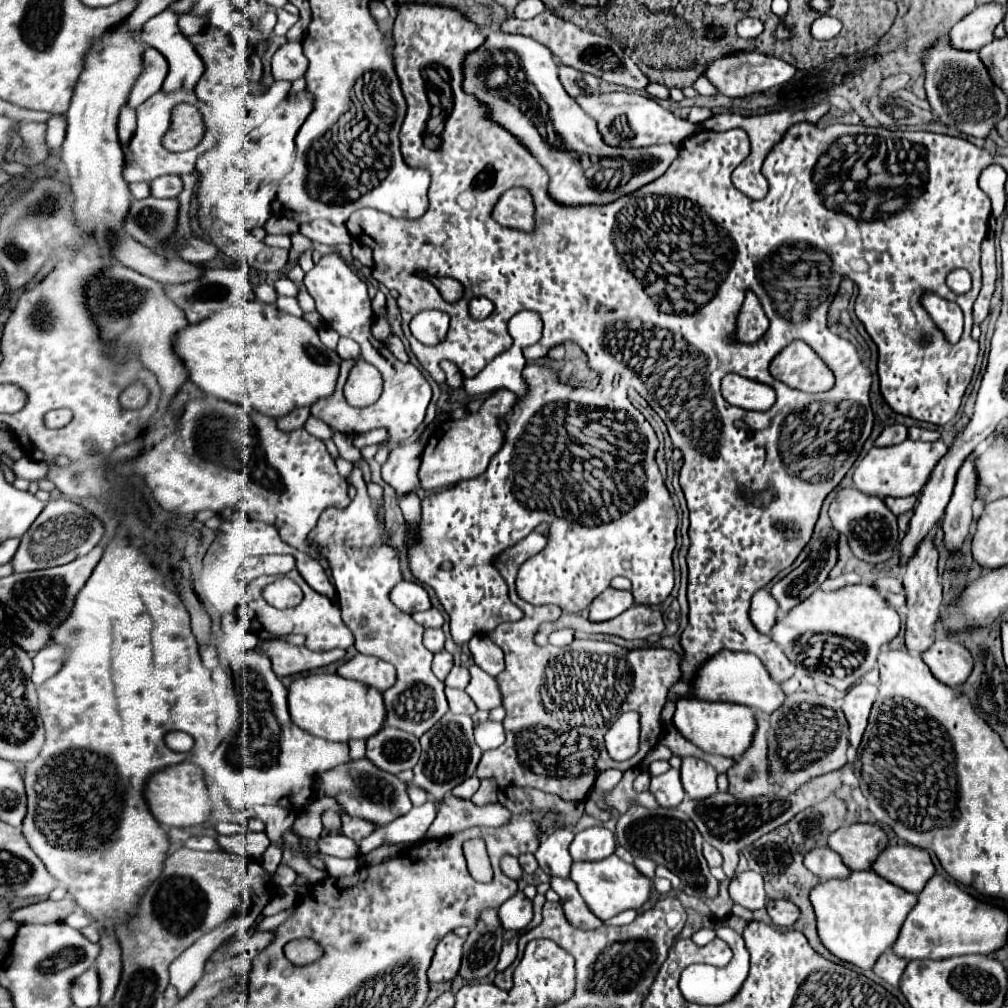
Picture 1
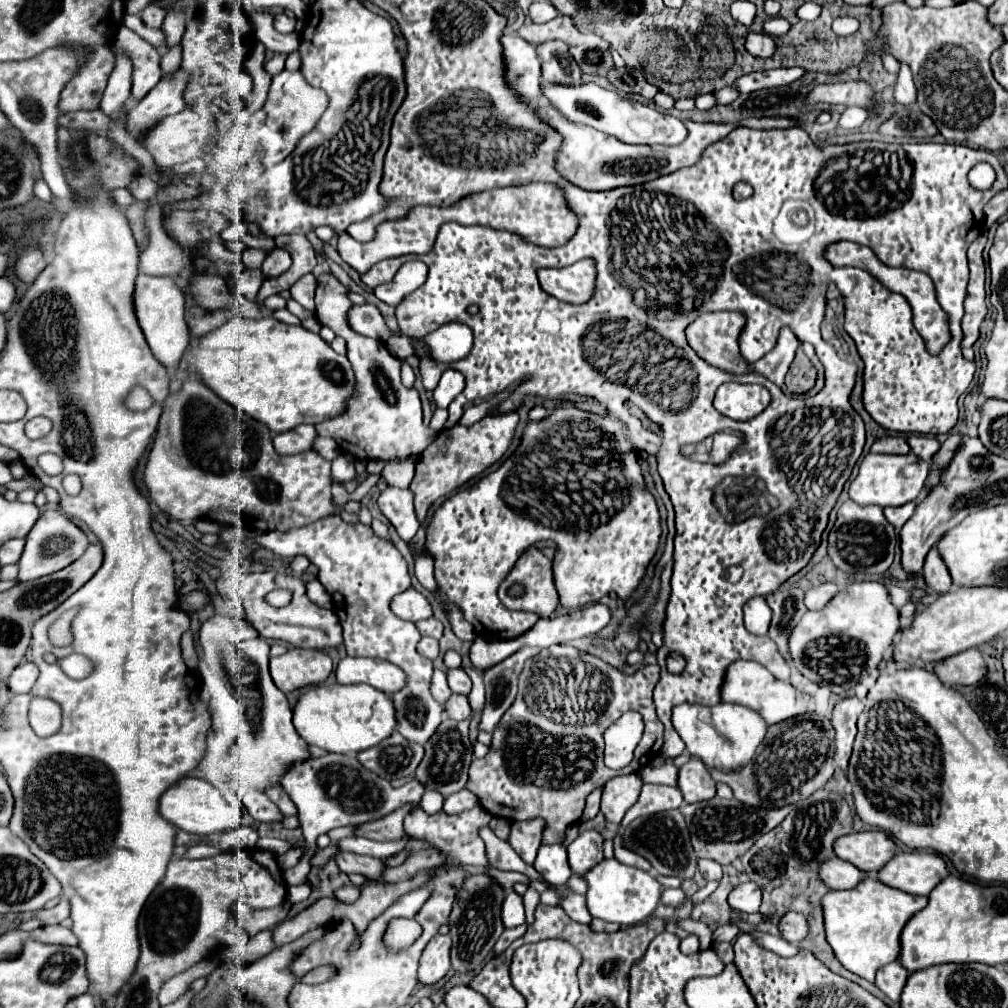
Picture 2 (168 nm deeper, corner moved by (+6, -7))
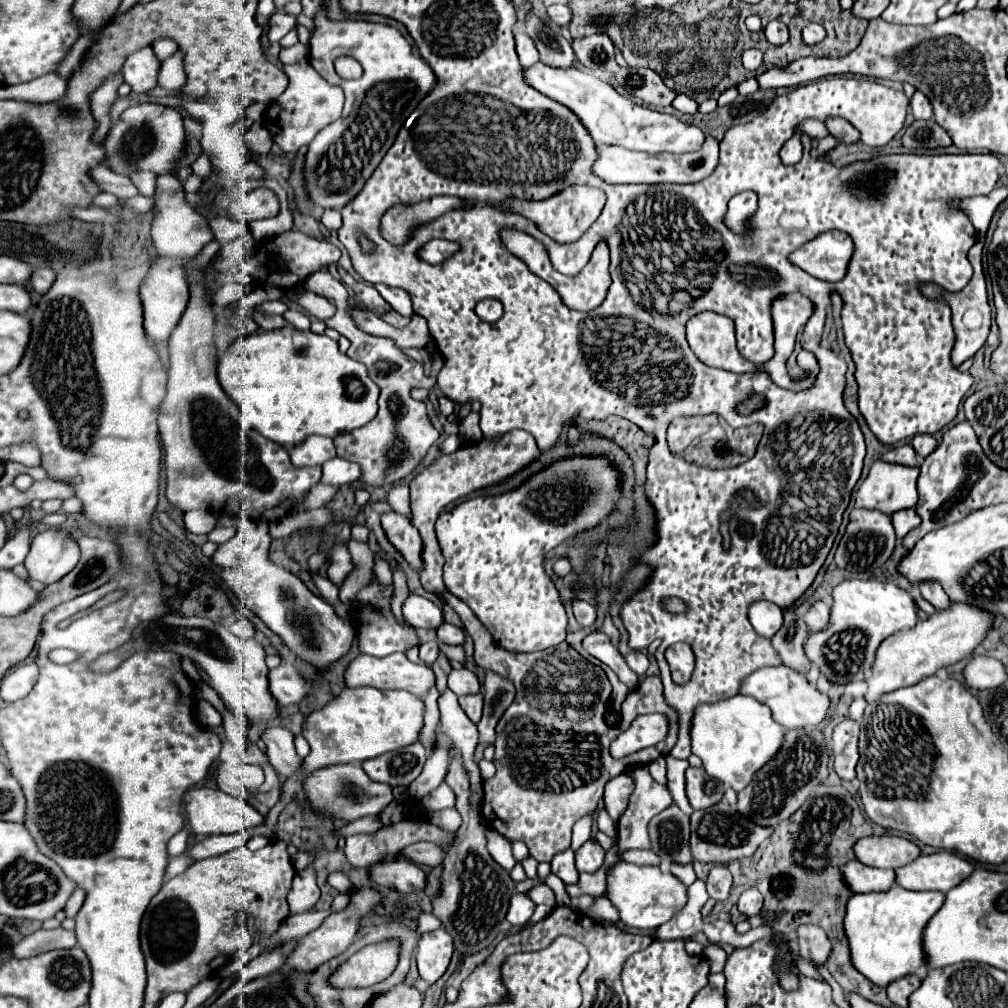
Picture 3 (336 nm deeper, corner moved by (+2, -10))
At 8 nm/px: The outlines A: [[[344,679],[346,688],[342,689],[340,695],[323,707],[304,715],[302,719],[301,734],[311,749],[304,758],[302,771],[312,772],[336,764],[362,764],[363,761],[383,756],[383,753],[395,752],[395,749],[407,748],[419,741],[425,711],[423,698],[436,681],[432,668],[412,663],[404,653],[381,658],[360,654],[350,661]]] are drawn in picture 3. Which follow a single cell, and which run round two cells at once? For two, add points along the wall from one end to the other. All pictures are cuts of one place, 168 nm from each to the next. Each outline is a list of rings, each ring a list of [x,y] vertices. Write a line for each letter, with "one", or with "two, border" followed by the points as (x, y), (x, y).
A: two, border (346, 686), (369, 685), (380, 689), (403, 689), (422, 698)

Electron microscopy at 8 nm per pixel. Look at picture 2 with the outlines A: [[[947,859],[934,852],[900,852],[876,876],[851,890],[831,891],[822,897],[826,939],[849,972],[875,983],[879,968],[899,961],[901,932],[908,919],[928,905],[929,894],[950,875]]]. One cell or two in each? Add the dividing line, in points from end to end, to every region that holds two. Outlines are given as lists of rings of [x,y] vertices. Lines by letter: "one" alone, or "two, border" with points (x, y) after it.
A: two, border (875, 876), (887, 885), (909, 893), (928, 896)

